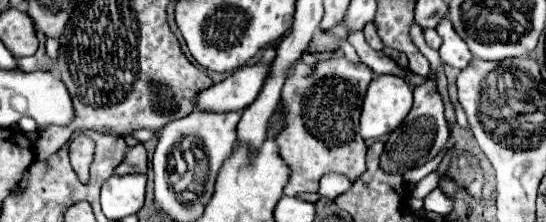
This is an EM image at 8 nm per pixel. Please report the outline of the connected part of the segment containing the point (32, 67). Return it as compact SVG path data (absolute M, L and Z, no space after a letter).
M36 27L35 31L40 42L40 49L38 49L38 53L34 53L32 57L24 57L24 59L20 59L18 65L20 65L22 71L38 71L38 69L42 69L42 71L50 71L50 69L54 67L54 61L52 61L46 53L46 37Z

